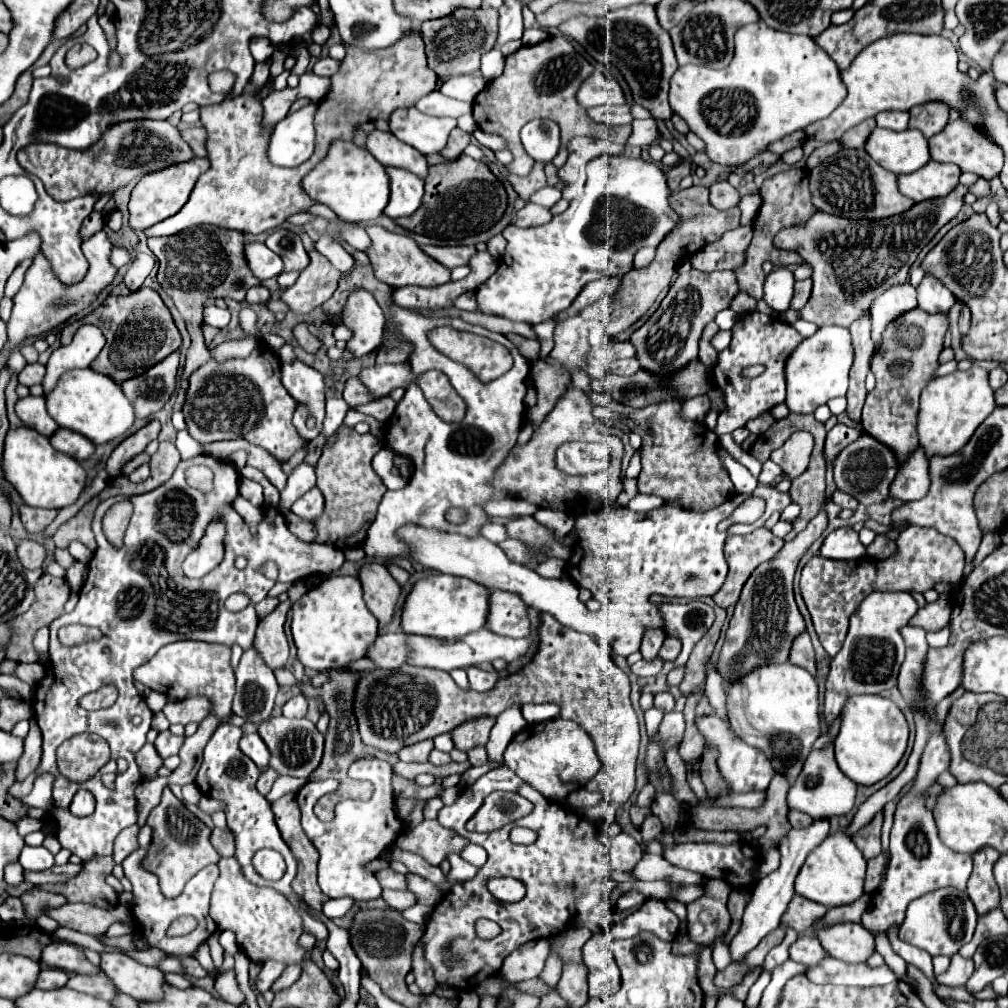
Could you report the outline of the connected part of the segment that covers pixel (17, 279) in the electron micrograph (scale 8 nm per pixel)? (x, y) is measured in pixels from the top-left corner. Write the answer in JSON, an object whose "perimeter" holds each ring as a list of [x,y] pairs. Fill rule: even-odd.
{"perimeter":[[[25,259],[23,263],[17,265],[17,269],[15,269],[15,271],[11,273],[11,277],[7,279],[7,285],[5,285],[5,297],[7,297],[7,299],[13,299],[15,293],[19,291],[19,287],[23,285],[23,275],[25,275],[25,271],[29,269],[29,265],[31,265],[31,259]]]}

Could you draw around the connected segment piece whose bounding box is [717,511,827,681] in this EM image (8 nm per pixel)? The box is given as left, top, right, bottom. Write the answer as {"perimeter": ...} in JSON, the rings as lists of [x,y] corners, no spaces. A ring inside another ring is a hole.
{"perimeter":[[[821,511],[793,541],[785,543],[783,549],[773,559],[761,563],[747,579],[741,597],[735,605],[733,619],[729,621],[725,645],[721,649],[721,657],[717,663],[717,671],[721,673],[721,677],[725,677],[725,681],[739,679],[757,665],[783,663],[789,659],[789,649],[793,639],[801,631],[805,631],[805,621],[793,599],[795,569],[803,553],[813,545],[813,541],[821,537],[825,527],[827,527],[827,517],[825,511]]]}

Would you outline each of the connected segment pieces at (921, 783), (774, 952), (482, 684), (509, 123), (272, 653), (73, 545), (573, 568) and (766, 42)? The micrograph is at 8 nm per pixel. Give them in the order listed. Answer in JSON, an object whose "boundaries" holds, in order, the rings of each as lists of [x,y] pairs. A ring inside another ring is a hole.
{"boundaries":[[[[931,709],[931,719],[933,719],[931,739],[923,751],[915,785],[911,793],[899,801],[897,811],[895,811],[895,823],[891,829],[891,847],[889,847],[891,851],[889,869],[885,873],[885,879],[877,887],[875,897],[871,897],[871,903],[865,909],[865,915],[861,915],[861,925],[873,937],[877,937],[879,933],[887,935],[891,927],[899,927],[905,919],[905,909],[913,899],[941,887],[957,887],[959,891],[965,891],[965,883],[971,875],[971,867],[973,867],[971,855],[961,855],[941,843],[933,813],[925,809],[923,799],[921,799],[923,791],[935,783],[935,777],[949,769],[949,749],[945,747],[945,737],[939,731],[935,709]]],[[[785,927],[785,933],[786,935],[782,943],[771,949],[765,958],[763,967],[770,973],[772,973],[777,965],[781,965],[781,963],[789,959],[789,946],[791,943],[795,942],[798,937],[798,933],[789,927]]],[[[473,669],[473,675],[469,675],[471,689],[477,689],[477,691],[489,691],[489,689],[493,689],[495,683],[497,683],[497,679],[499,679],[499,675],[493,675],[493,673],[495,673],[495,669],[493,671]]],[[[551,37],[537,45],[525,45],[519,51],[505,57],[505,69],[499,77],[495,77],[487,87],[475,97],[473,117],[481,131],[495,133],[509,141],[509,151],[513,153],[513,161],[507,165],[507,171],[519,177],[529,175],[533,167],[533,159],[523,151],[519,141],[521,125],[531,119],[549,117],[561,127],[561,165],[567,159],[567,143],[577,135],[587,137],[603,137],[609,139],[607,125],[599,125],[591,121],[583,107],[577,103],[575,93],[581,83],[593,73],[589,61],[575,51],[575,47],[565,37]]],[[[291,601],[279,603],[277,609],[269,613],[265,619],[261,619],[257,625],[257,635],[253,645],[257,647],[257,651],[271,669],[283,667],[289,659],[289,643],[285,635],[285,621],[289,609]]],[[[72,541],[68,546],[68,551],[73,558],[82,563],[89,563],[93,557],[93,552],[79,541]]],[[[759,485],[753,495],[767,503],[763,517],[751,525],[733,525],[727,533],[717,533],[717,525],[727,519],[747,495],[735,495],[705,513],[665,505],[647,513],[615,507],[613,511],[591,511],[575,519],[577,555],[571,555],[565,571],[601,603],[607,619],[609,643],[617,655],[627,657],[639,651],[645,631],[663,629],[663,625],[653,625],[653,605],[649,603],[653,593],[685,599],[713,597],[727,577],[727,561],[723,555],[725,537],[747,535],[763,527],[775,511],[781,513],[791,503],[789,493],[781,493],[771,485]]],[[[763,21],[749,23],[737,29],[735,57],[725,69],[713,71],[709,67],[697,65],[679,67],[671,79],[669,89],[669,105],[673,113],[683,117],[689,129],[705,141],[711,161],[729,167],[741,167],[771,141],[829,117],[843,99],[845,85],[841,83],[837,65],[829,59],[825,51],[821,51],[821,47],[811,37],[781,33],[773,27],[767,27]]]]}

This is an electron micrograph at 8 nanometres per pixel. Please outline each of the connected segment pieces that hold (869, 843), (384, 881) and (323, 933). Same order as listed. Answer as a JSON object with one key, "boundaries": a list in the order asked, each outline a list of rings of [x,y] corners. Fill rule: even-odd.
{"boundaries":[[[[877,813],[873,817],[873,821],[869,825],[865,825],[865,829],[861,829],[853,835],[853,841],[861,849],[865,859],[873,859],[881,853],[881,839],[879,839],[881,823],[883,823],[883,813]]],[[[383,869],[377,873],[377,879],[381,883],[383,889],[407,889],[407,883],[405,883],[405,875],[399,875],[395,873],[393,869]]],[[[299,909],[299,913],[301,913],[301,917],[303,917],[303,923],[305,923],[305,931],[313,933],[313,935],[315,935],[319,941],[325,941],[329,935],[327,927],[325,927],[321,921],[317,921],[315,917],[311,917],[311,915],[303,913],[301,909]]]]}

